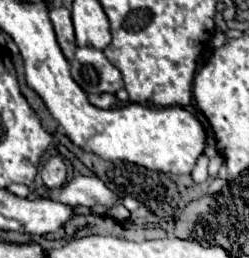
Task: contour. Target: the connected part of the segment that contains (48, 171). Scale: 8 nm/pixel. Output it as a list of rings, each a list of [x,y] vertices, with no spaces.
[[[59,154],[51,156],[51,158],[43,164],[39,176],[43,178],[43,184],[49,186],[49,188],[61,186],[61,184],[65,182],[65,162],[63,162],[63,158],[61,158]]]

